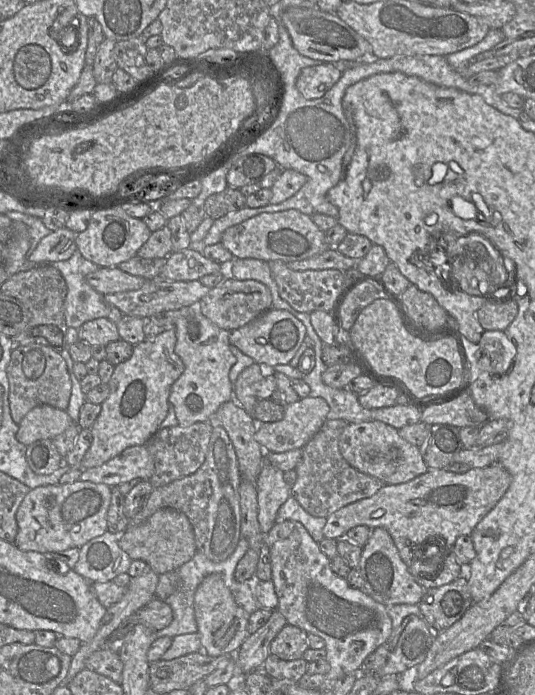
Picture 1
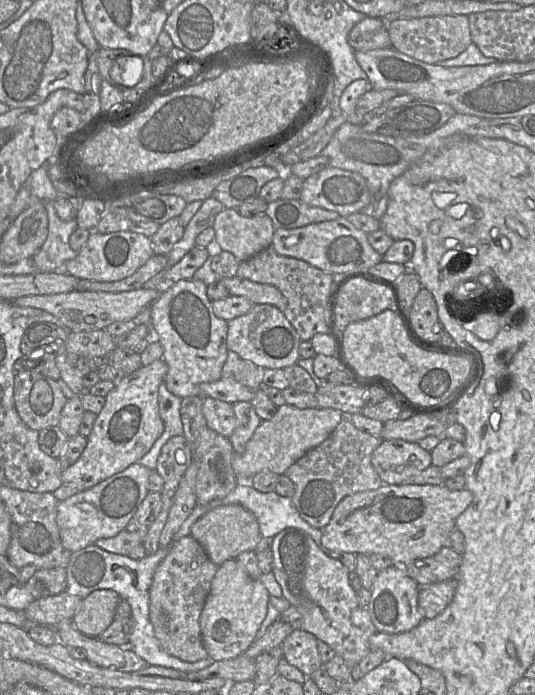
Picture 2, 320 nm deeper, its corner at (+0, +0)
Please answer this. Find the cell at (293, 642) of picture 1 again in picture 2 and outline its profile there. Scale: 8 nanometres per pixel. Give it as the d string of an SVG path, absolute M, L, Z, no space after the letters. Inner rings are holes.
M294 629L282 642L283 658L298 668L306 677L321 668L318 640L302 629Z

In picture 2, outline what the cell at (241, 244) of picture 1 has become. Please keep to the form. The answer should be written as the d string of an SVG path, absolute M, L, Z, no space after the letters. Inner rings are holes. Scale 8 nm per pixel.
M346 217L312 223L299 228L274 231L271 246L278 254L304 260L324 272L365 274L380 261L382 255L370 245L367 233L357 229Z

